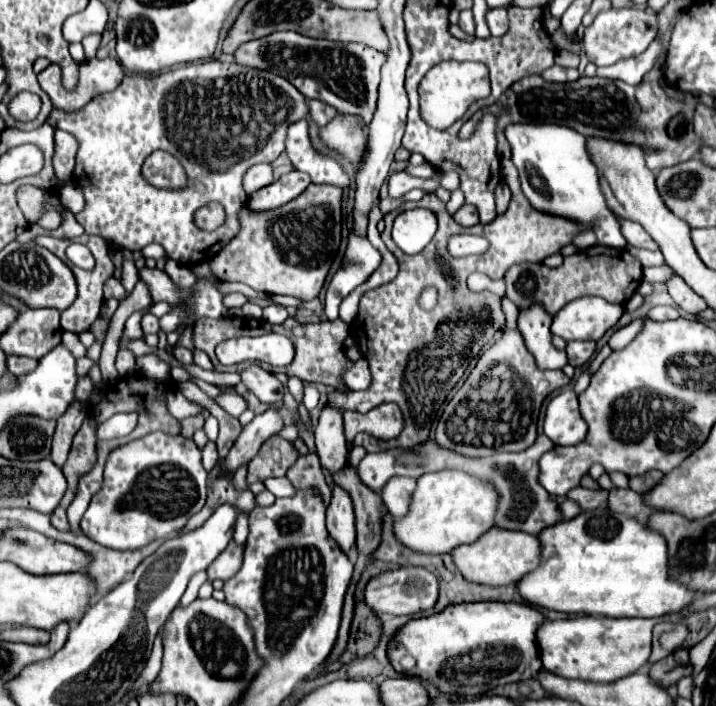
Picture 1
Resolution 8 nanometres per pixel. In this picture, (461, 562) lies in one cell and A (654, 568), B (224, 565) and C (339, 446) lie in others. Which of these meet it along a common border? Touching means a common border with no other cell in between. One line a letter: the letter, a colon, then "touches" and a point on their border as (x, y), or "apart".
A: touches (538, 563)
B: apart
C: apart

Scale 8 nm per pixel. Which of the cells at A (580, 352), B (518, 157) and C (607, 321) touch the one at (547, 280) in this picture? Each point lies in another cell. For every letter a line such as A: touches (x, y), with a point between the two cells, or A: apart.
A: apart
B: touches (612, 247)
C: touches (589, 295)

